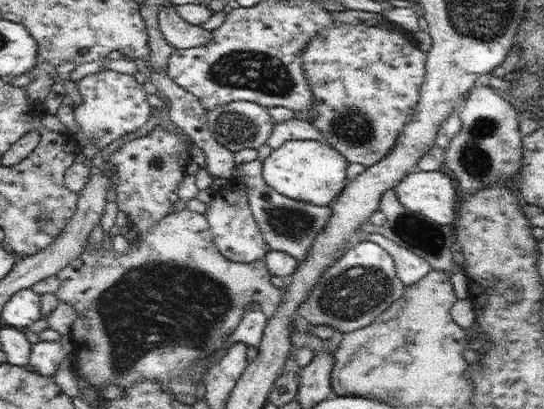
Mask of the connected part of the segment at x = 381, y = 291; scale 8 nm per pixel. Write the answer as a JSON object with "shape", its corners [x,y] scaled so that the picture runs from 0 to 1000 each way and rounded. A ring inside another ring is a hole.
{"shape":[[[684,589],[651,592],[603,660],[588,675],[570,719],[548,751],[548,773],[570,797],[605,795],[629,814],[680,795],[743,719],[746,699],[726,663],[722,628]]]}

